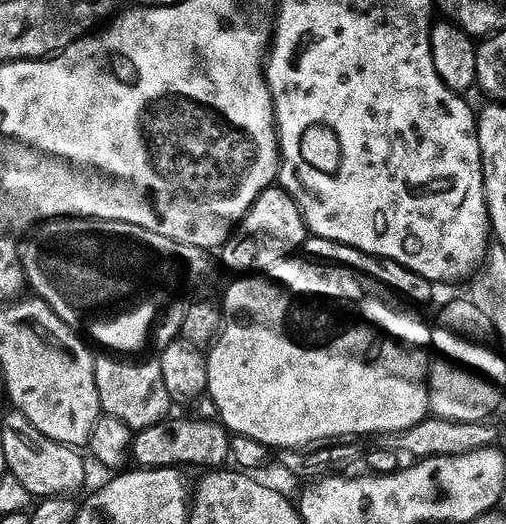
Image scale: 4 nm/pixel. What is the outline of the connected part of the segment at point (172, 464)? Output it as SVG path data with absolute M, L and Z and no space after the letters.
M166 420L155 424L146 430L136 431L131 458L138 467L147 470L167 470L170 468L186 468L185 466L209 466L205 468L221 468L225 462L225 457L229 454L229 441L231 435L220 421L217 420L196 420L197 422L173 422Z

